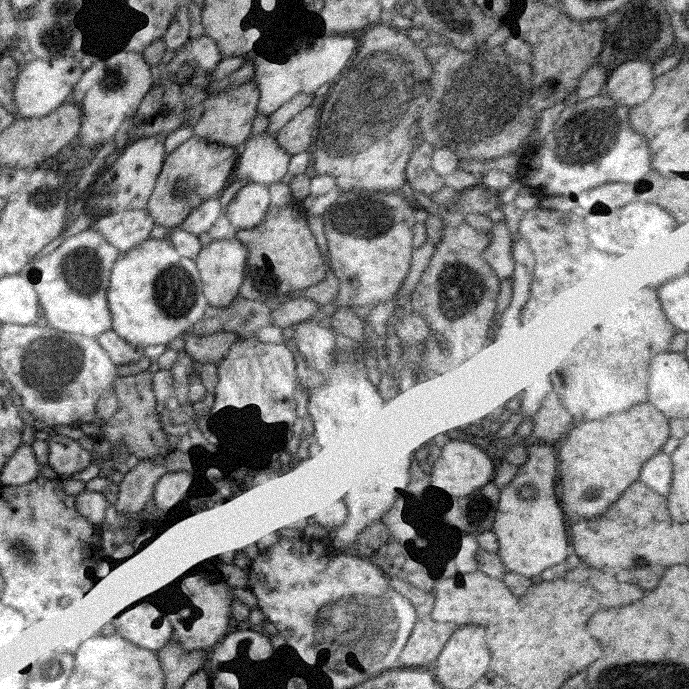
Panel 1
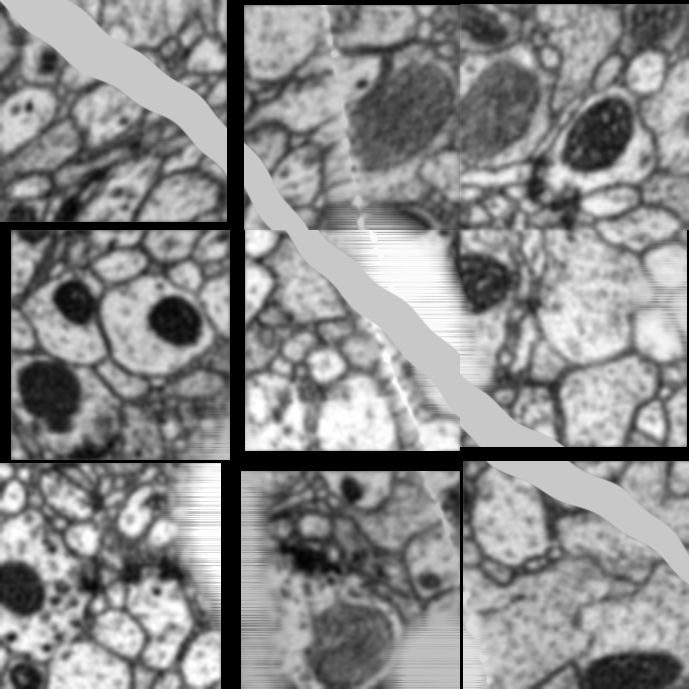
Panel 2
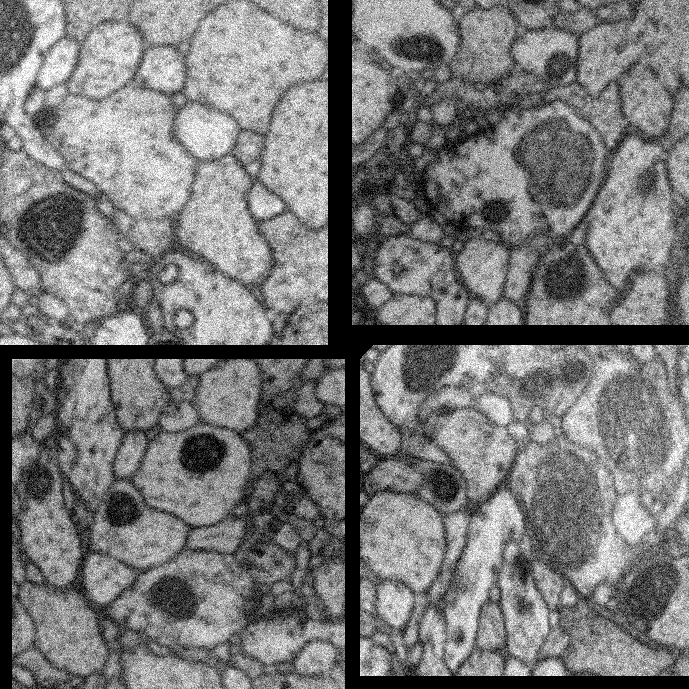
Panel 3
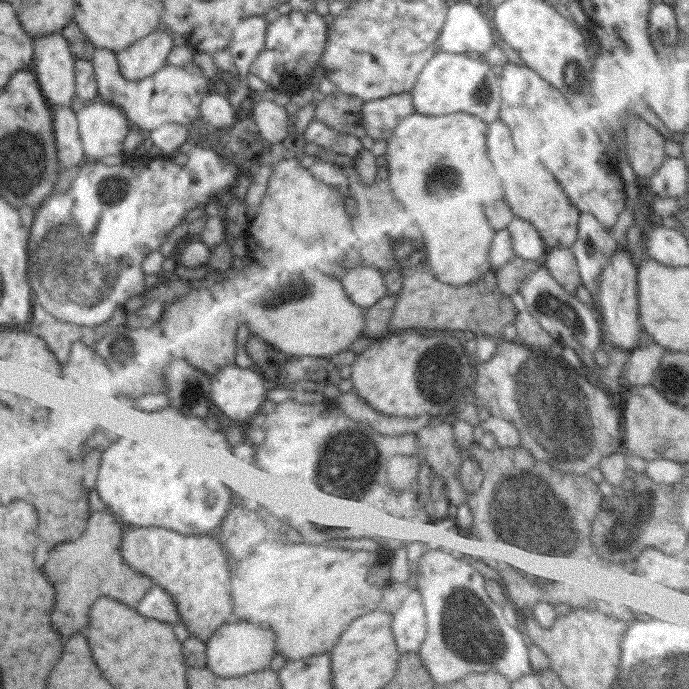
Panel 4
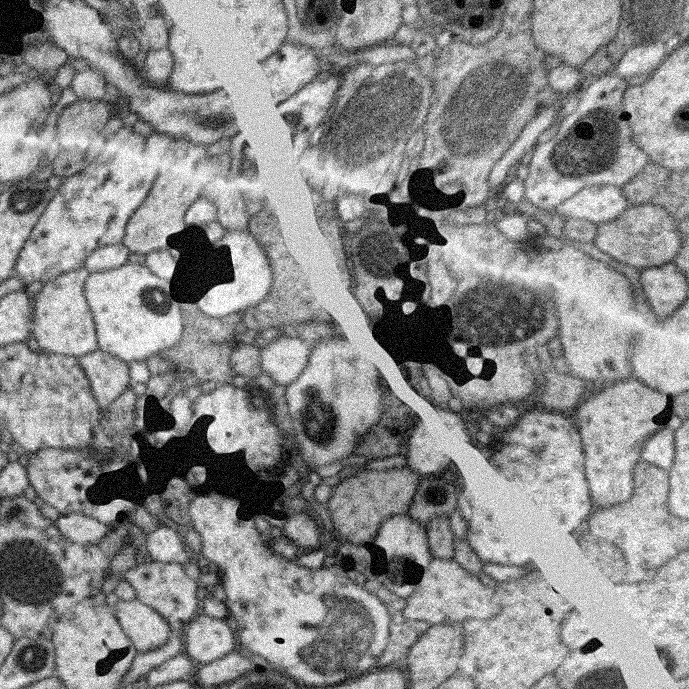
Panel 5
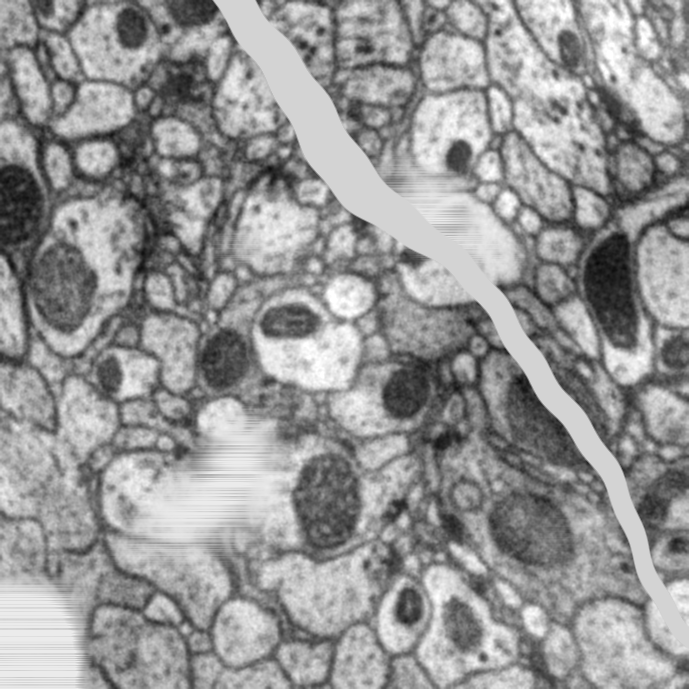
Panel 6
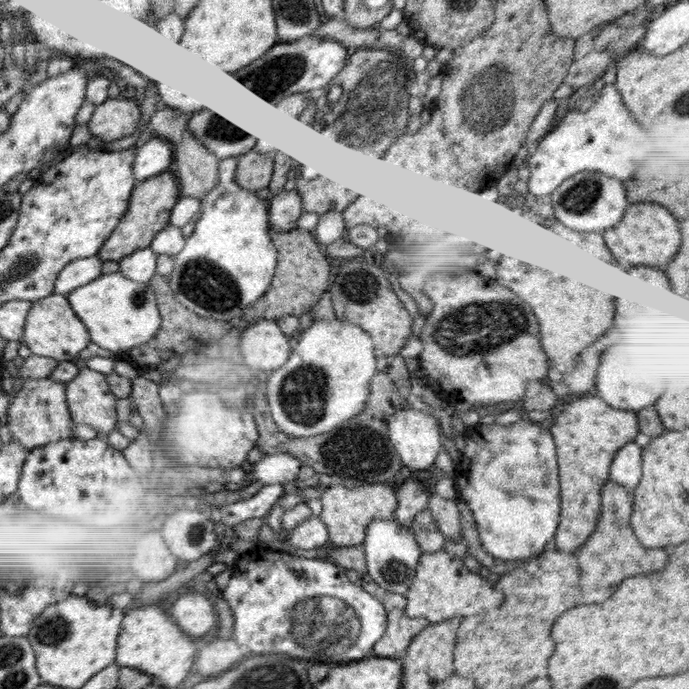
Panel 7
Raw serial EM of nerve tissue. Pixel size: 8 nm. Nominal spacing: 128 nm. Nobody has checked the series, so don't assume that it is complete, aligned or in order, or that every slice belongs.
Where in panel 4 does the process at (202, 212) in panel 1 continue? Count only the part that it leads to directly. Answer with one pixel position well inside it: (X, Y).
(527, 244)

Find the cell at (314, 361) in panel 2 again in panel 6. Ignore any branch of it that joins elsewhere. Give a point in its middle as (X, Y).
(350, 295)

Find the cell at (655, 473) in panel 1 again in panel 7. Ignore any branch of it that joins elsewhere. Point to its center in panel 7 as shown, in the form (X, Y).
(626, 468)

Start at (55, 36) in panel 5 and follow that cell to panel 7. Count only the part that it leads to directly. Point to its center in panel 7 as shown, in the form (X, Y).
(229, 129)

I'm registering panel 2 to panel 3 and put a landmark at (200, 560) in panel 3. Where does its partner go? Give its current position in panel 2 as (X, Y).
(90, 386)

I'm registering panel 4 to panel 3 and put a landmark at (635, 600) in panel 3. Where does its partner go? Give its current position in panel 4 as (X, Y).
(452, 361)

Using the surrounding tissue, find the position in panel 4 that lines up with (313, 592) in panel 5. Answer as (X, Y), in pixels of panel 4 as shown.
(123, 252)

